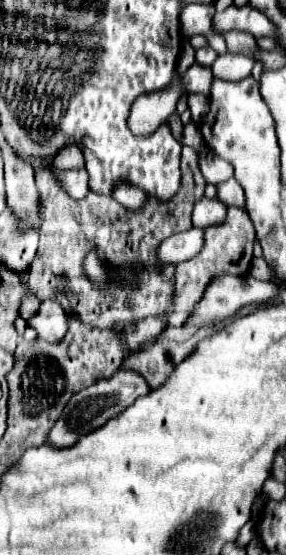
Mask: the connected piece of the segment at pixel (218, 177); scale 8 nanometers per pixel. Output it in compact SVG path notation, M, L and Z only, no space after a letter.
M211 148L199 150L199 160L201 160L201 172L209 184L219 184L233 176L231 164L221 160Z

